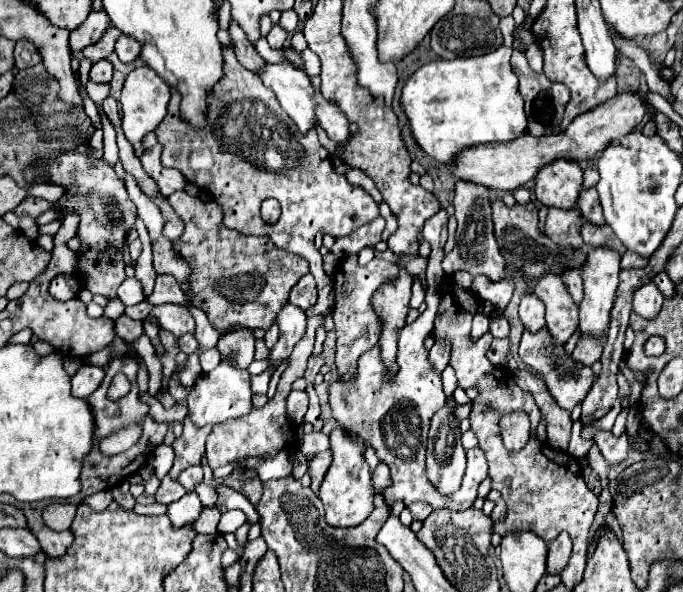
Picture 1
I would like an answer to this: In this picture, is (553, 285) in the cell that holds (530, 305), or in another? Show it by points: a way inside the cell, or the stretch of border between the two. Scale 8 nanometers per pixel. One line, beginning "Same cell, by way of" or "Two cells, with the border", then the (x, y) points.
Two cells, with the border (534, 292), (535, 296), (538, 296), (539, 300), (542, 300), (543, 304), (545, 305), (546, 327)

